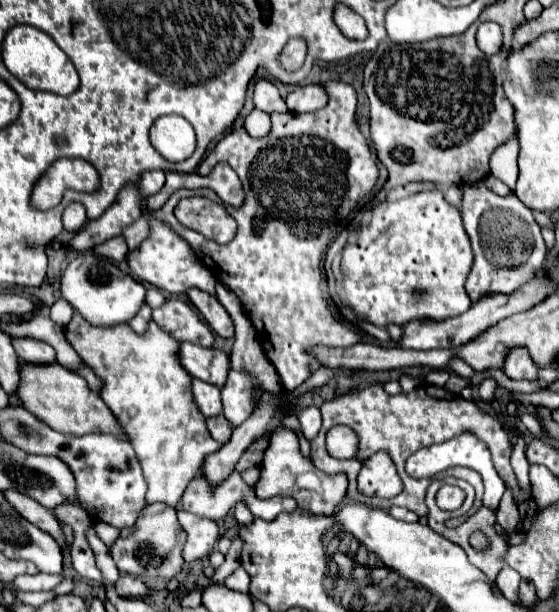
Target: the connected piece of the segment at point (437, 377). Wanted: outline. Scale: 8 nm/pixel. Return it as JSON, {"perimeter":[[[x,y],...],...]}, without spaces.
{"perimeter":[[[433,369],[425,377],[427,384],[444,387],[448,379],[450,378],[450,372],[446,369]]]}

